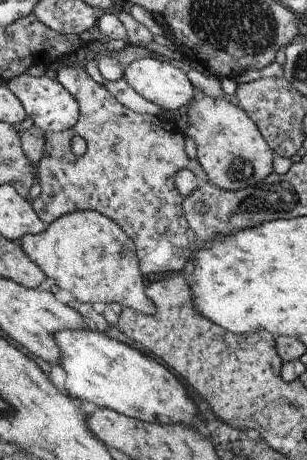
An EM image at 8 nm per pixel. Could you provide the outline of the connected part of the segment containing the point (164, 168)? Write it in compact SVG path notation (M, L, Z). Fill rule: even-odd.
M59 63L56 66L56 80L62 84L62 86L76 99L76 102L79 106L79 119L78 122L70 127L68 130L62 132L48 132L45 133L45 149L43 150L43 157L40 159L36 169L36 180L38 180L39 185L41 186L41 193L38 195L37 199L30 201L32 208L35 210L35 213L38 215L38 218L41 218L46 225L49 225L51 222L54 222L57 218L64 216L65 214L73 213L74 211L79 210L95 210L108 218L111 218L130 238L133 238L135 242L137 257L139 258L139 267L143 272L144 276L147 274L164 274L164 272L176 272L176 270L186 270L188 265L189 257L192 254L190 250L190 240L186 236L188 232L189 224L187 223L186 217L183 213L183 196L178 192L177 186L174 184L174 175L182 169L190 169L194 174L199 175L203 182L207 182L207 174L204 172L201 164L197 160L190 159L188 154L184 151L184 141L185 134L182 130L179 130L175 126L164 124L160 117L146 114L146 113L137 113L133 110L122 106L112 93L104 86L99 83L96 83L88 73L86 69L82 67L74 67L74 65L67 65ZM74 136L80 136L84 138L87 144L87 150L83 156L76 156L72 153L70 149L70 140Z

